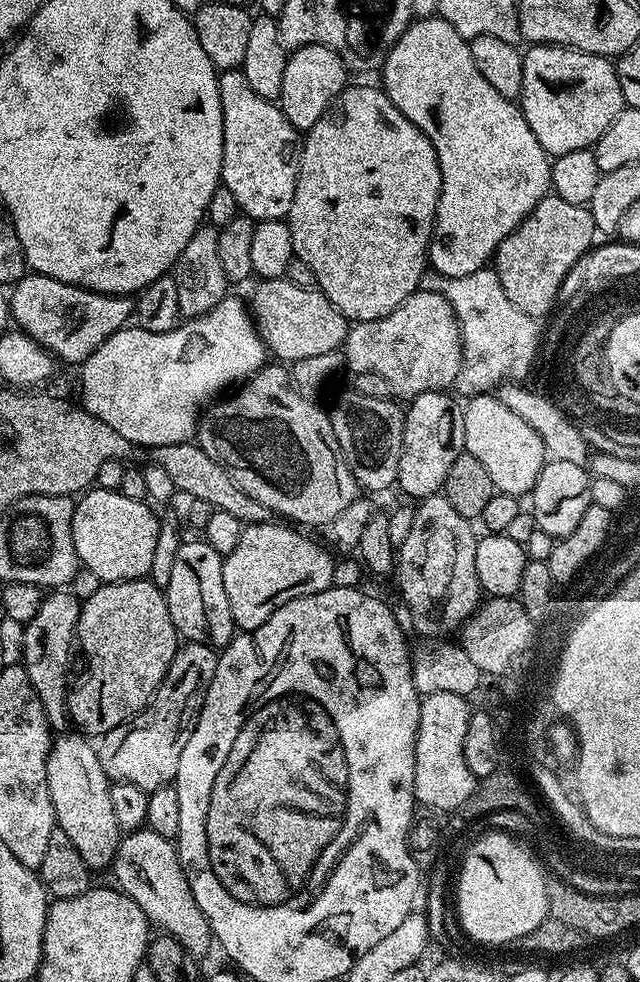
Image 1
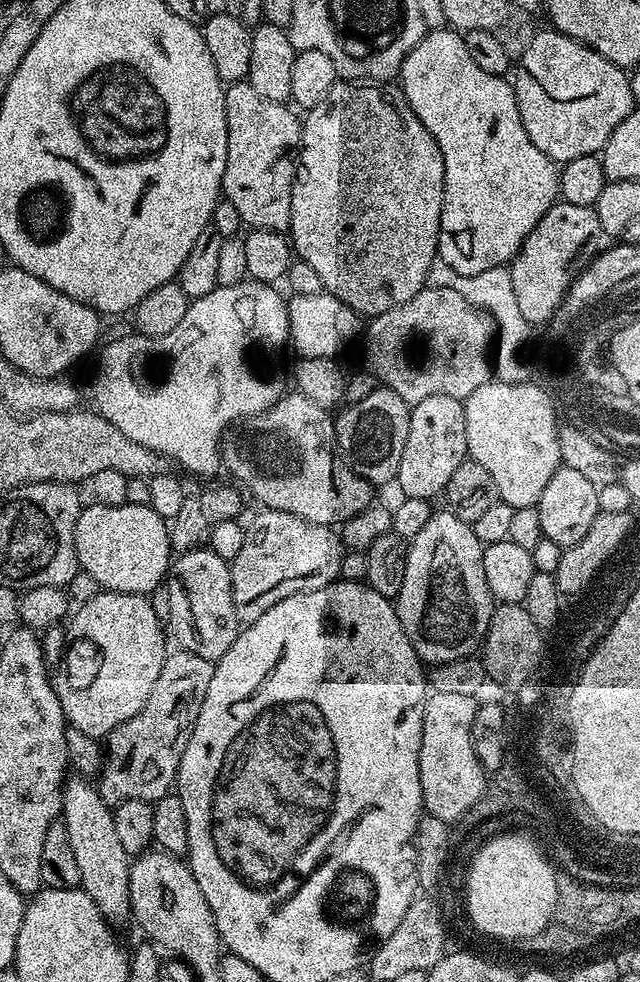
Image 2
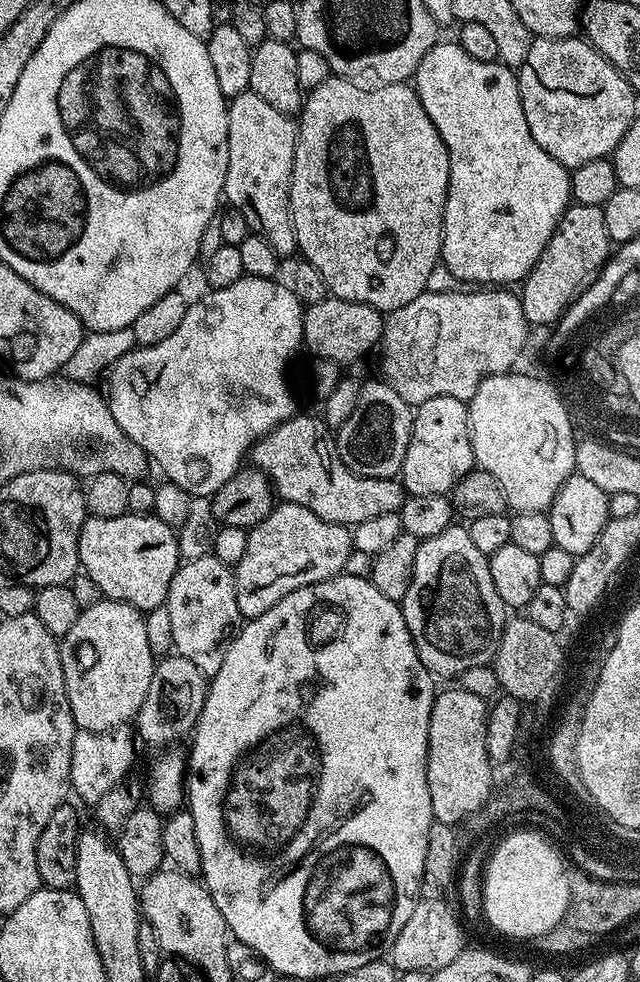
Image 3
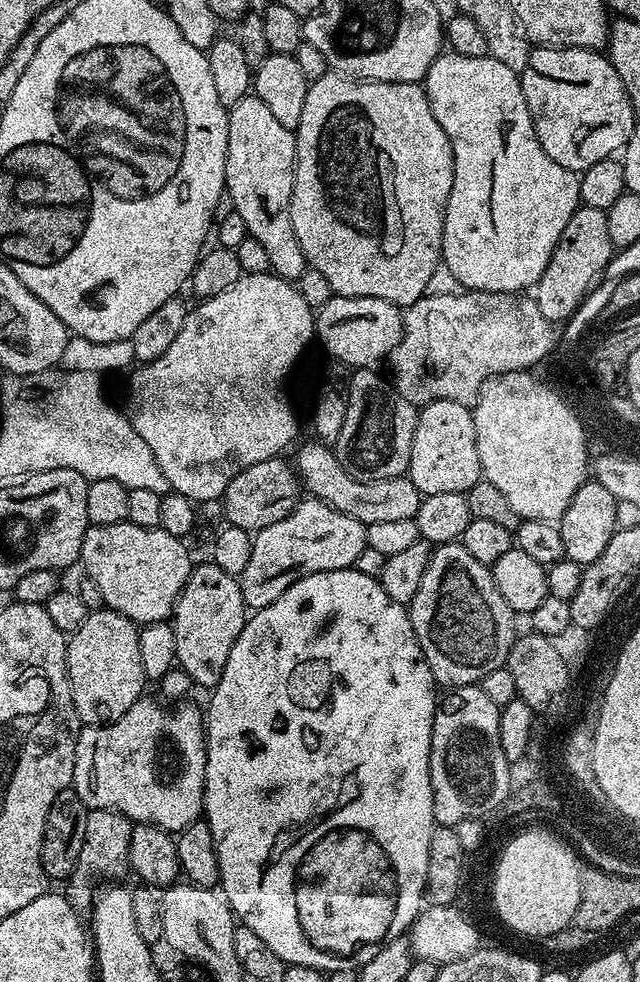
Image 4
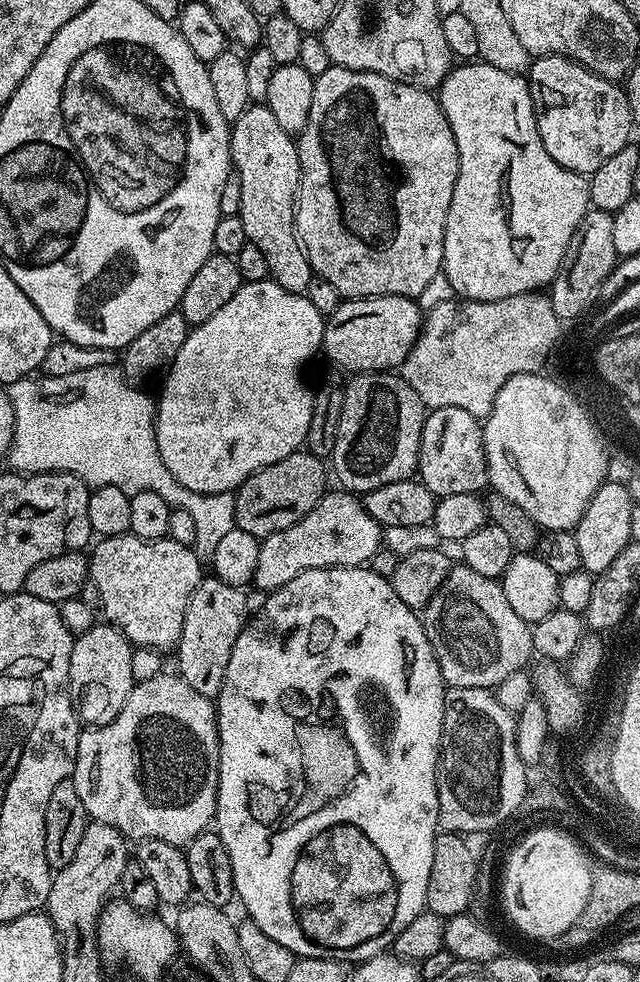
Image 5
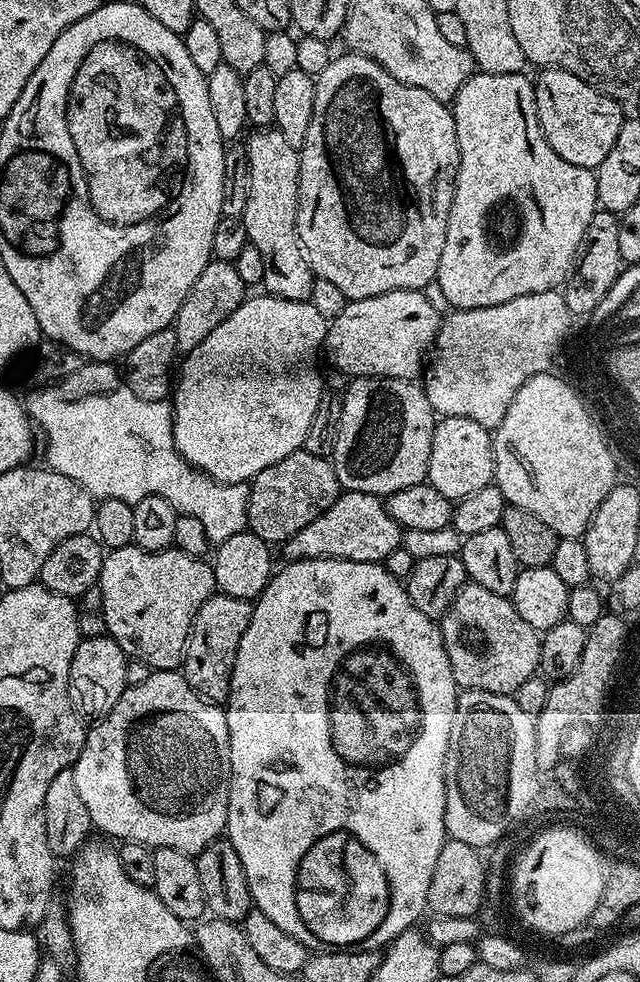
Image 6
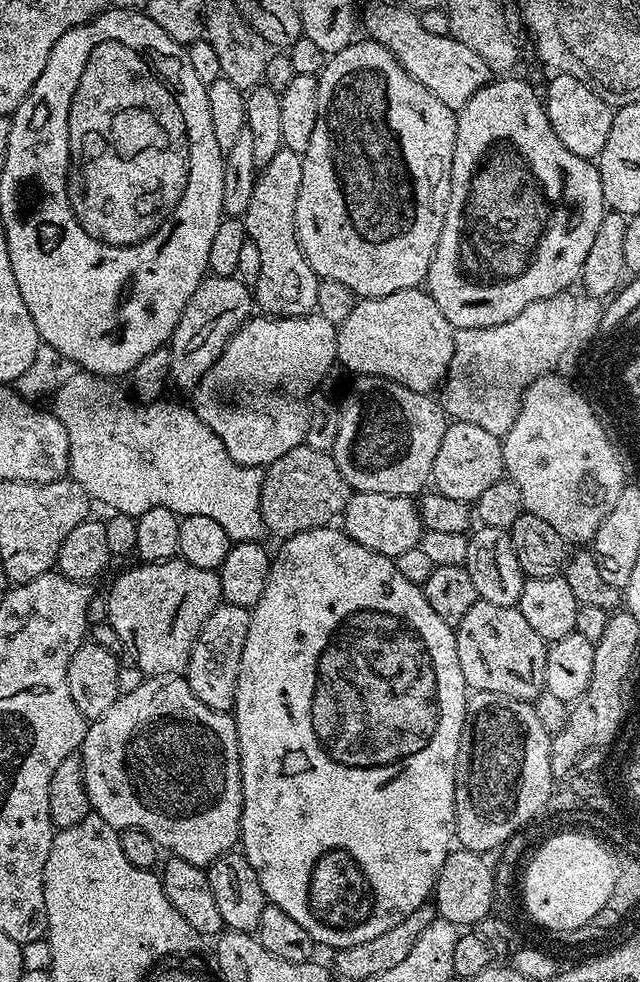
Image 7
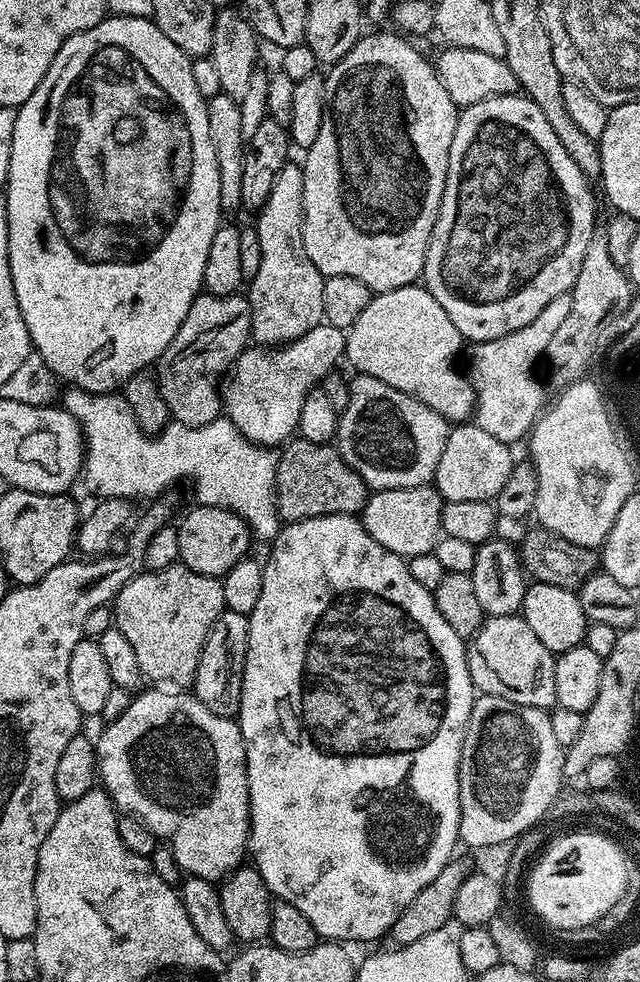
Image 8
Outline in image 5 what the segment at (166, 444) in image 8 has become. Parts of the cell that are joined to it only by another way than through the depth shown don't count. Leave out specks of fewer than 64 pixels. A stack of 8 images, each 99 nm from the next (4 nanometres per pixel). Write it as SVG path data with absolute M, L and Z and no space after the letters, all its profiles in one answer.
M119 363L90 366L90 370L77 370L74 374L45 376L29 374L23 380L15 380L7 385L8 401L14 412L14 430L12 445L8 448L7 467L17 474L35 474L37 472L69 472L77 476L89 489L104 486L118 486L126 493L154 490L162 494L173 508L190 510L198 526L194 551L202 562L214 558L214 549L231 528L236 527L235 500L232 492L218 494L198 494L188 490L166 470L162 454L158 454L156 441L156 405L153 397L148 397L137 385L129 384Z

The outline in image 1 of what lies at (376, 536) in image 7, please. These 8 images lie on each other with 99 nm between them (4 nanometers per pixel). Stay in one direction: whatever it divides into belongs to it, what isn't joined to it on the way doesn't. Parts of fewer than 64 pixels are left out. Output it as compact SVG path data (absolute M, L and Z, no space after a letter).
M284 522L249 524L245 527L242 538L238 538L238 546L234 546L231 554L224 557L222 582L226 586L226 598L230 598L232 620L240 632L252 633L258 626L262 626L262 622L266 622L266 618L270 618L270 614L274 614L274 610L278 610L294 598L313 596L332 587L334 556L331 556L318 541L311 540L295 530L300 531Z

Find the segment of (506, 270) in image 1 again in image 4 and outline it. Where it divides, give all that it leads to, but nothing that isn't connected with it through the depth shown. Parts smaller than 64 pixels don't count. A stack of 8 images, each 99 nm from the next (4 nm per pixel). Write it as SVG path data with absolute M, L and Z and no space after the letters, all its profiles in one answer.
M577 208L570 222L566 222L566 230L562 230L562 238L558 238L558 246L554 246L554 254L550 254L546 270L542 270L542 278L538 278L534 286L534 299L538 310L542 310L544 317L553 326L571 321L580 309L580 303L604 279L606 266L614 255L607 217L608 213L603 208Z

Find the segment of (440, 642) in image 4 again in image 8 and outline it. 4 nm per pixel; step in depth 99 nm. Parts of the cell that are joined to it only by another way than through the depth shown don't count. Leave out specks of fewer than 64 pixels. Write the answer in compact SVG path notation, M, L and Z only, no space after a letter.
M523 615L488 616L467 645L468 669L477 693L506 698L518 706L551 710L557 707L554 694L556 656L526 626Z

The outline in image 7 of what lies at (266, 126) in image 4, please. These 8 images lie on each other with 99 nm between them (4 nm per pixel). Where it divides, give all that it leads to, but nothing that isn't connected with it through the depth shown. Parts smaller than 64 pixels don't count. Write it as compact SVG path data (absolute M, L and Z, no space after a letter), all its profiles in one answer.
M283 147L266 162L266 166L259 169L255 177L250 204L243 214L244 230L247 239L258 246L258 255L262 257L262 274L258 274L258 282L254 286L254 304L263 315L269 318L283 318L286 316L311 316L316 312L318 302L318 286L320 277L306 262L304 252L296 237L296 203L302 186L302 156L301 153Z

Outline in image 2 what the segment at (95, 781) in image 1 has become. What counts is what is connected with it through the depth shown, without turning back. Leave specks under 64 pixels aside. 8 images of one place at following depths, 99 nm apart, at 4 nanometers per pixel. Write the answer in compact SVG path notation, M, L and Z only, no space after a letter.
M69 779L64 785L64 807L62 809L62 819L66 826L66 834L70 834L70 846L74 850L74 858L78 861L78 874L80 875L80 887L98 906L98 910L105 920L113 926L119 926L124 919L132 916L132 903L130 902L130 878L128 869L130 867L130 857L126 850L122 850L119 839L114 831L113 809L100 797L99 787L92 788L87 779Z

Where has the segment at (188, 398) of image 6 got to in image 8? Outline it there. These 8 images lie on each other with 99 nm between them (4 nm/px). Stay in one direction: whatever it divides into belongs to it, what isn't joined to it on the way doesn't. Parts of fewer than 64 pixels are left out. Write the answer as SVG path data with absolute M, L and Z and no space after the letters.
M326 323L314 326L297 340L288 344L272 346L265 350L260 346L249 346L235 362L222 392L222 408L227 419L234 422L243 436L261 446L280 446L286 437L280 432L264 432L264 407L289 408L288 413L280 412L276 420L284 428L295 429L298 410L310 390L317 387L344 356L345 329L335 328Z

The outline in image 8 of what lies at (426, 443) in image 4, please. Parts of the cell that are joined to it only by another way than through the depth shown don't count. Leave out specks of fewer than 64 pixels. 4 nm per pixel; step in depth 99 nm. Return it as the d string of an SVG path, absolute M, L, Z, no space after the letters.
M460 422L449 431L442 458L434 477L434 487L445 501L491 501L506 485L514 465L513 449L498 442L498 438L486 434L475 422Z

